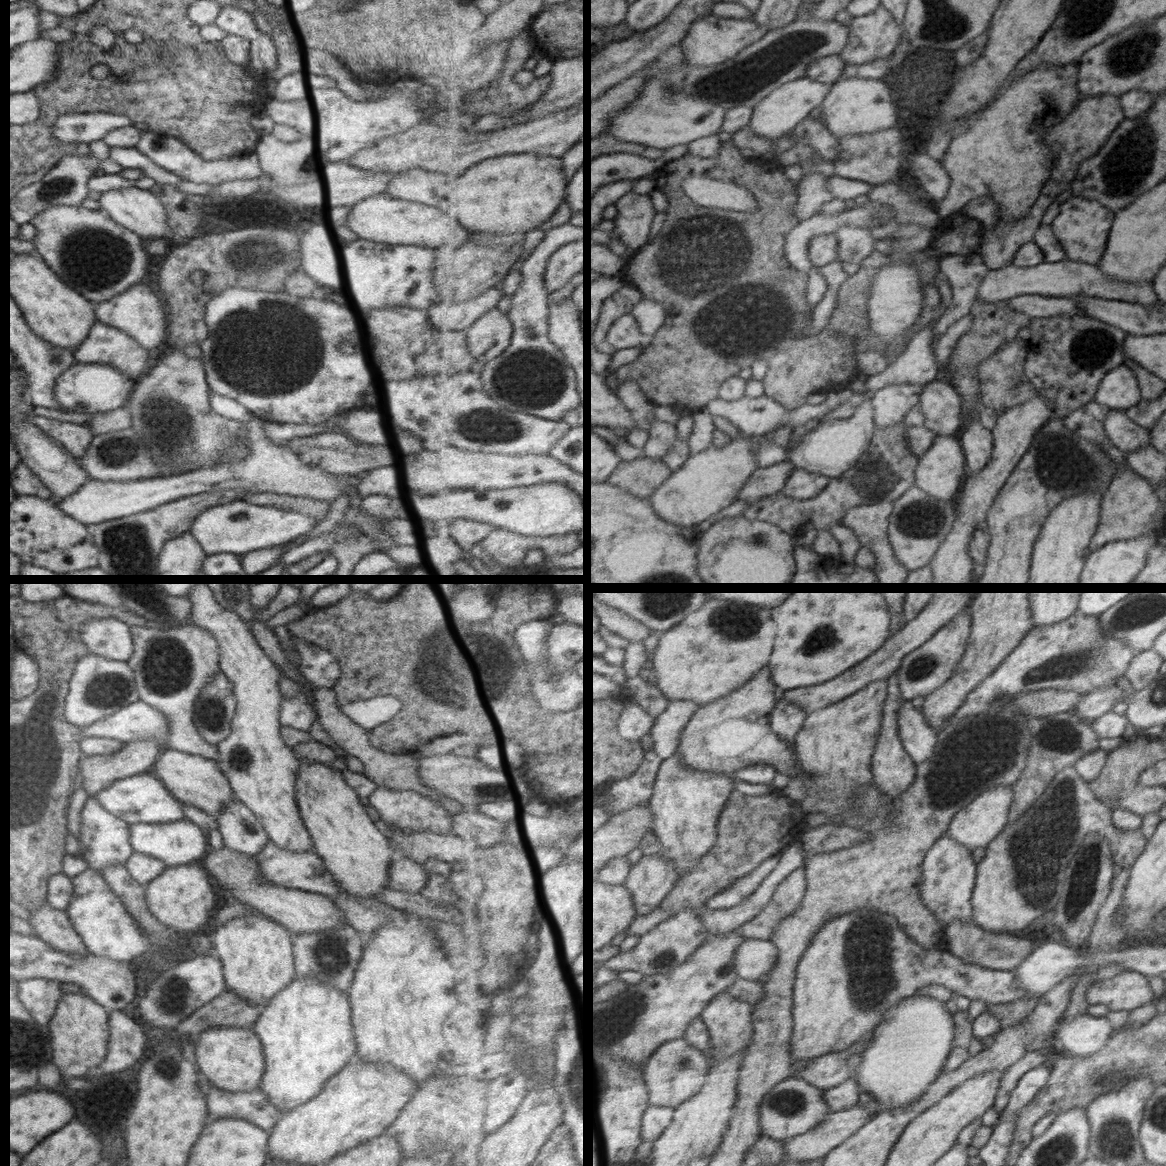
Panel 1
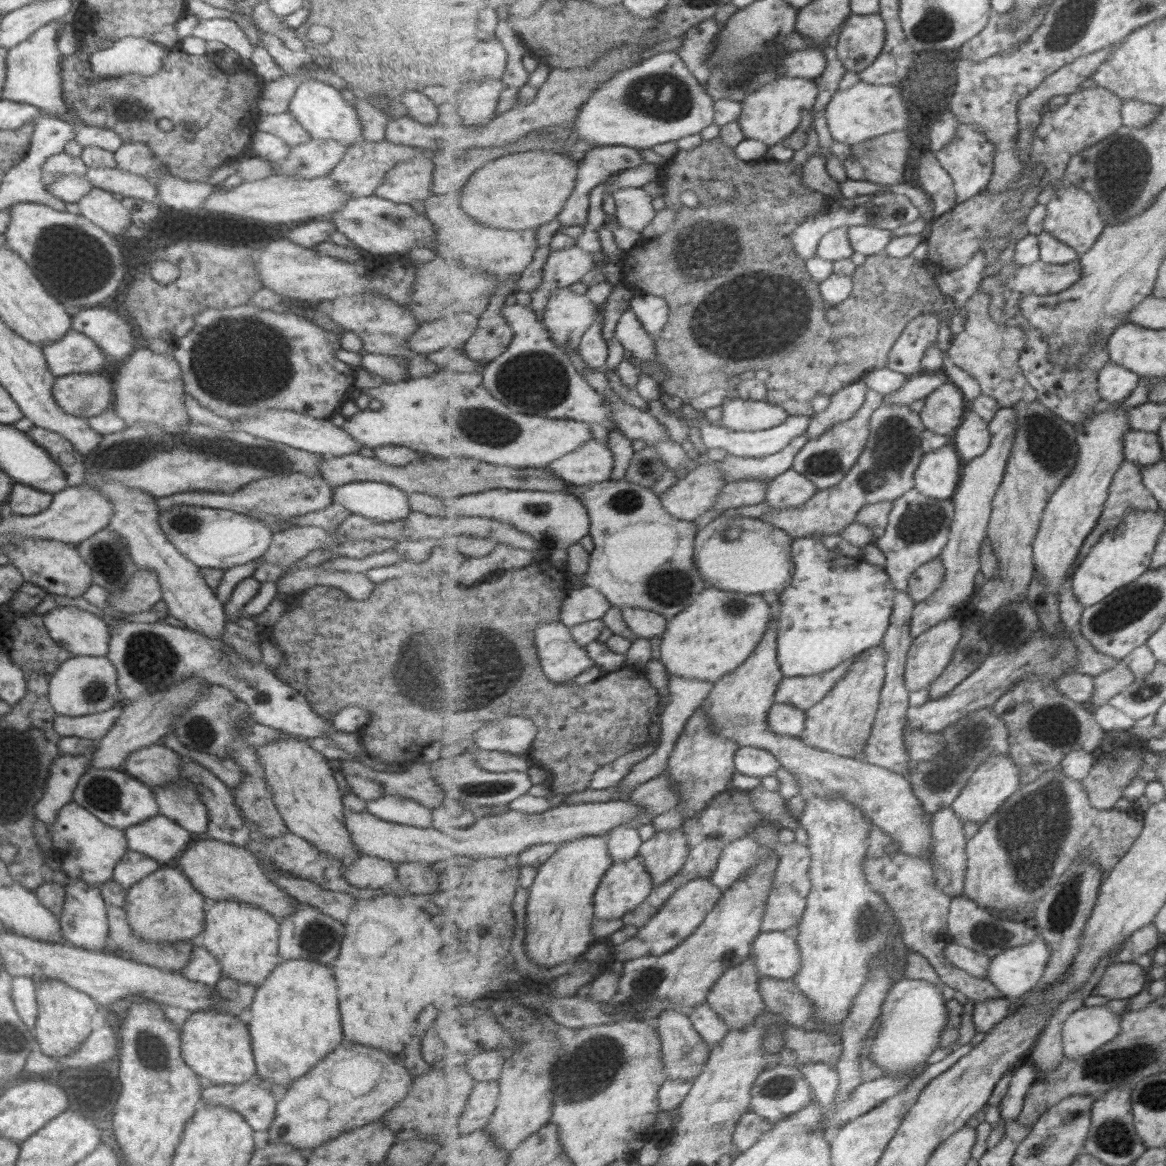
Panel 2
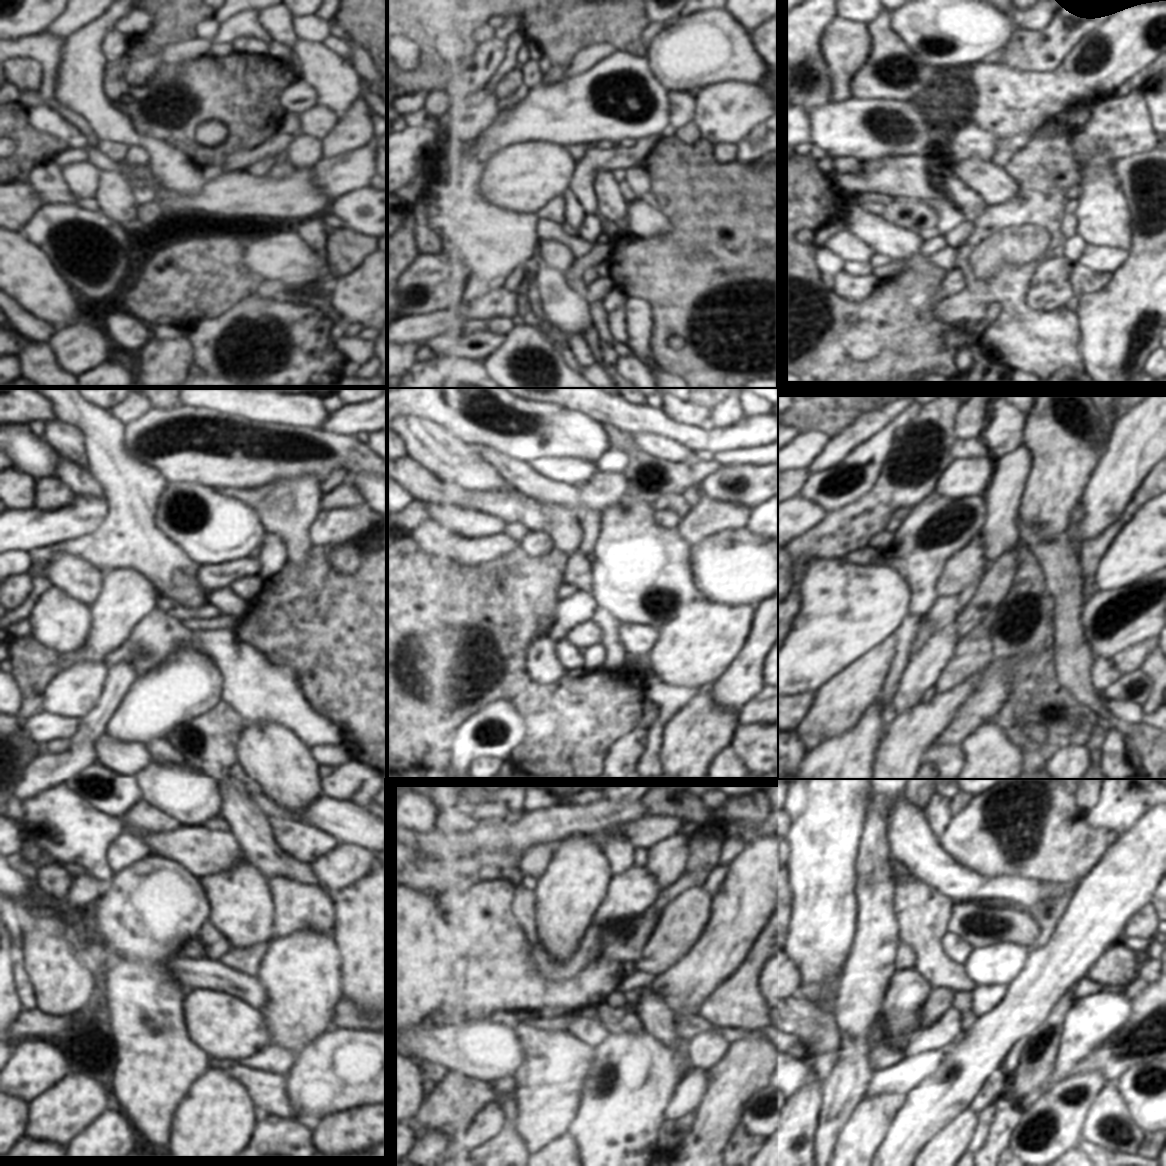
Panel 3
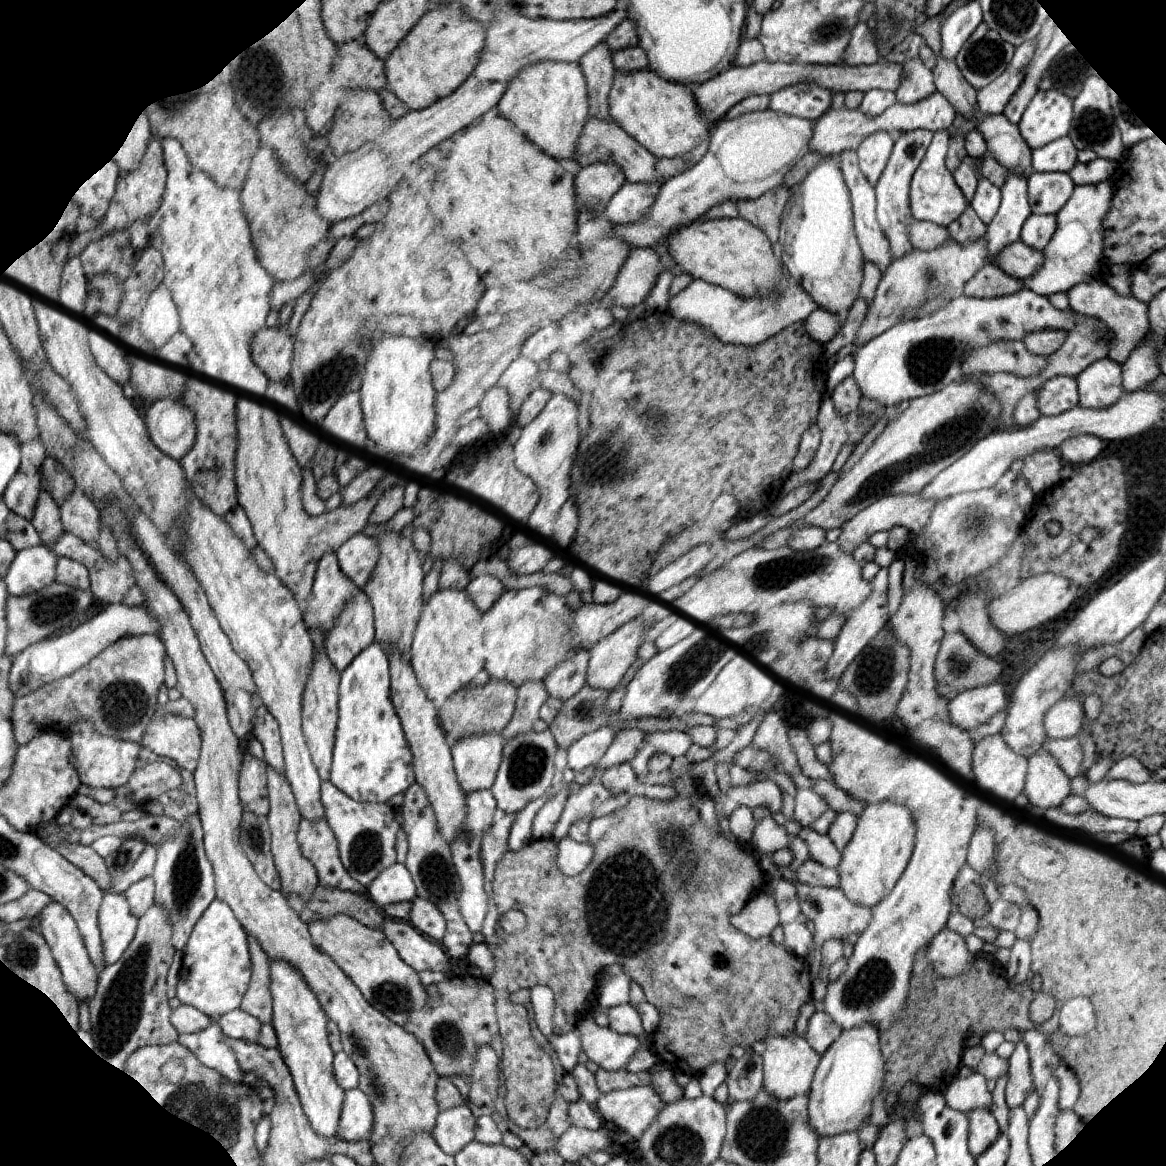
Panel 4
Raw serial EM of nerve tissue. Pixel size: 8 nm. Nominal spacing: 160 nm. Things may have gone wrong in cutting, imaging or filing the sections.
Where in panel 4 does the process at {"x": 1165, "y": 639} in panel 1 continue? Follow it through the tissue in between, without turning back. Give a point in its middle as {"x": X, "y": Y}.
{"x": 116, "y": 926}

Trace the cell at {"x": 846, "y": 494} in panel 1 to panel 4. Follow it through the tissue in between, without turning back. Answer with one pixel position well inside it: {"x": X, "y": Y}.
{"x": 433, "y": 874}

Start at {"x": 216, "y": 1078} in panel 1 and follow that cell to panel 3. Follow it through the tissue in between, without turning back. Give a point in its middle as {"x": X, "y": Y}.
{"x": 225, "y": 1027}

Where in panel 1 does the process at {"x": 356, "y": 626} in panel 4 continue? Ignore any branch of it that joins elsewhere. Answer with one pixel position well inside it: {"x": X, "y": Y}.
{"x": 954, "y": 568}

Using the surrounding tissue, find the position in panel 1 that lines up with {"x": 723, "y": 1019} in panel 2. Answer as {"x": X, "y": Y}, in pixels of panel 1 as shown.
{"x": 719, "y": 1033}

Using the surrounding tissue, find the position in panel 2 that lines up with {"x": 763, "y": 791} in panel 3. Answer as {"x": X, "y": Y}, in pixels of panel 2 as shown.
{"x": 775, "y": 771}

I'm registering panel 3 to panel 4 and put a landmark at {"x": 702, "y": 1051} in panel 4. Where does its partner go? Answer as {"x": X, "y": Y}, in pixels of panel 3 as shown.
{"x": 803, "y": 181}

